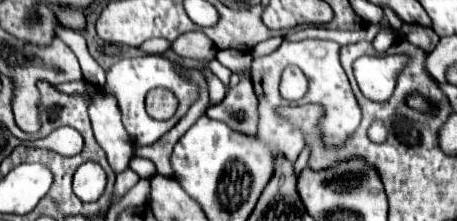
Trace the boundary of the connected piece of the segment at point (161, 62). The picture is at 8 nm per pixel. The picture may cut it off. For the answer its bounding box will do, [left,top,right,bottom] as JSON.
[106,47,200,147]

